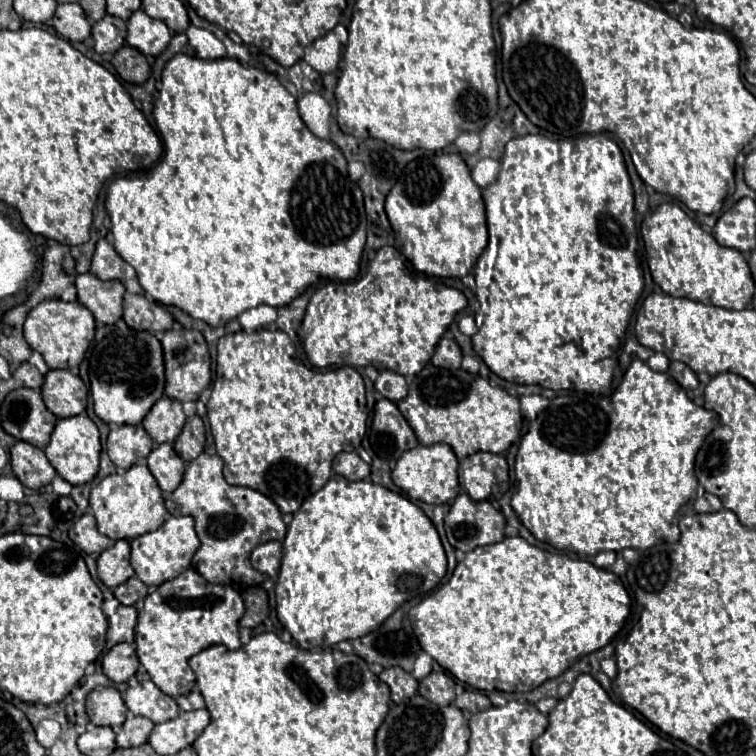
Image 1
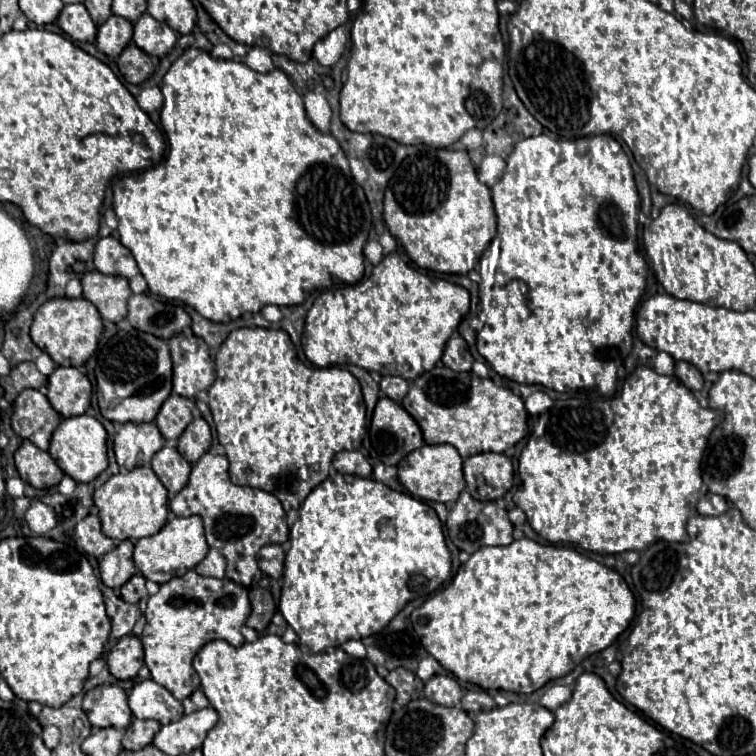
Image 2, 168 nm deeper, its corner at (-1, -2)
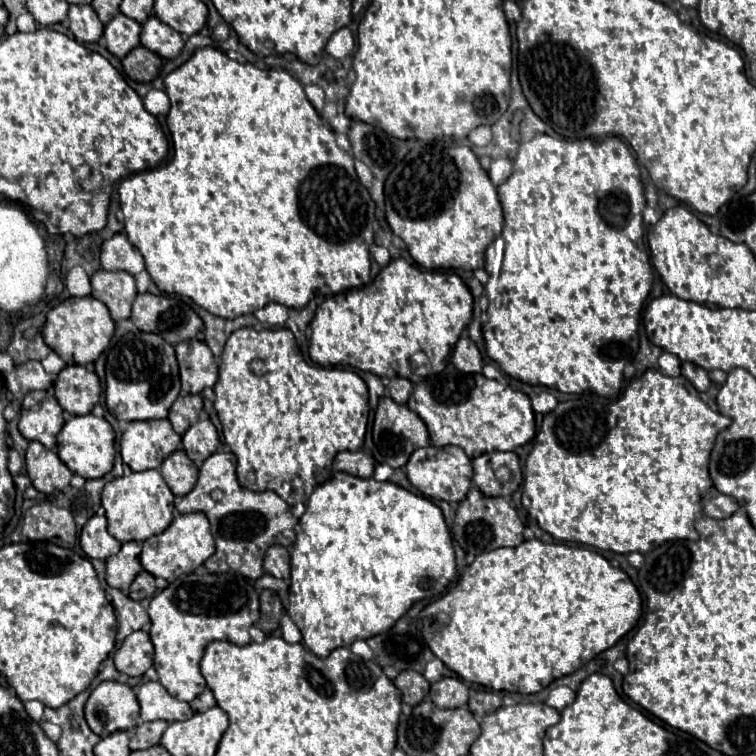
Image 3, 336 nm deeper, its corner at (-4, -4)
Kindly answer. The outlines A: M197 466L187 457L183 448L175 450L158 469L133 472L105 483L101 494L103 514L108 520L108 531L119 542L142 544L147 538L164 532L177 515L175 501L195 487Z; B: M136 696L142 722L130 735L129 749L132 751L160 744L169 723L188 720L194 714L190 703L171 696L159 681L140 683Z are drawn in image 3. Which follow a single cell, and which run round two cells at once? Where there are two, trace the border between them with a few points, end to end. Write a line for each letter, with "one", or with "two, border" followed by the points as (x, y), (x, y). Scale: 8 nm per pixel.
A: two, border (158, 469), (164, 482), (176, 498)
B: two, border (142, 721), (164, 719), (168, 723)

